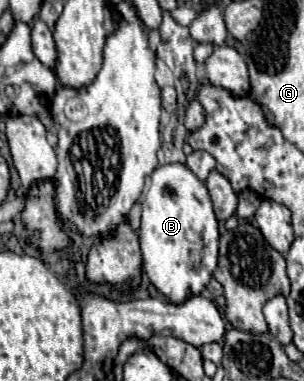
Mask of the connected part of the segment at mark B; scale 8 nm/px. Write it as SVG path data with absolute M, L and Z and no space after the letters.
M181 163L161 165L151 175L151 185L141 197L141 255L149 281L171 303L201 295L213 279L219 257L219 227L205 183Z

